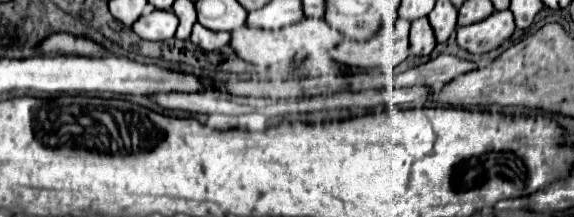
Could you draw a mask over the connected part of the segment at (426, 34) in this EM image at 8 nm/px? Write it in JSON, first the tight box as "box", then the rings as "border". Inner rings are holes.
{"box":[410,18,436,56],"border":[[[420,18],[412,22],[410,30],[410,52],[416,56],[428,56],[436,46],[434,30],[428,22],[428,18]]]}

